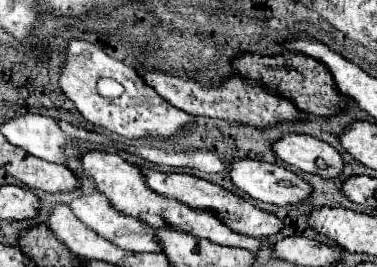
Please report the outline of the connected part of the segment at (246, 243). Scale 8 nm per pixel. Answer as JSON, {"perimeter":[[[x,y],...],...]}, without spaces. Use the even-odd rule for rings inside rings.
{"perimeter":[[[89,151],[83,155],[81,159],[83,163],[83,169],[95,179],[95,185],[101,193],[107,195],[107,199],[111,201],[111,205],[117,209],[117,211],[123,211],[127,215],[133,215],[137,219],[143,219],[145,223],[149,223],[153,229],[177,229],[177,231],[185,231],[189,235],[195,235],[195,237],[201,237],[201,239],[209,239],[217,245],[229,245],[229,247],[241,247],[241,249],[249,249],[249,251],[257,251],[261,247],[261,241],[255,239],[255,237],[247,237],[247,235],[241,235],[241,233],[235,233],[231,231],[229,227],[225,227],[225,223],[213,215],[211,211],[207,209],[193,209],[189,205],[183,205],[179,203],[177,199],[169,199],[169,197],[163,197],[155,191],[151,191],[143,179],[143,173],[123,161],[119,155],[113,155],[113,153],[101,153],[101,151]]]}

